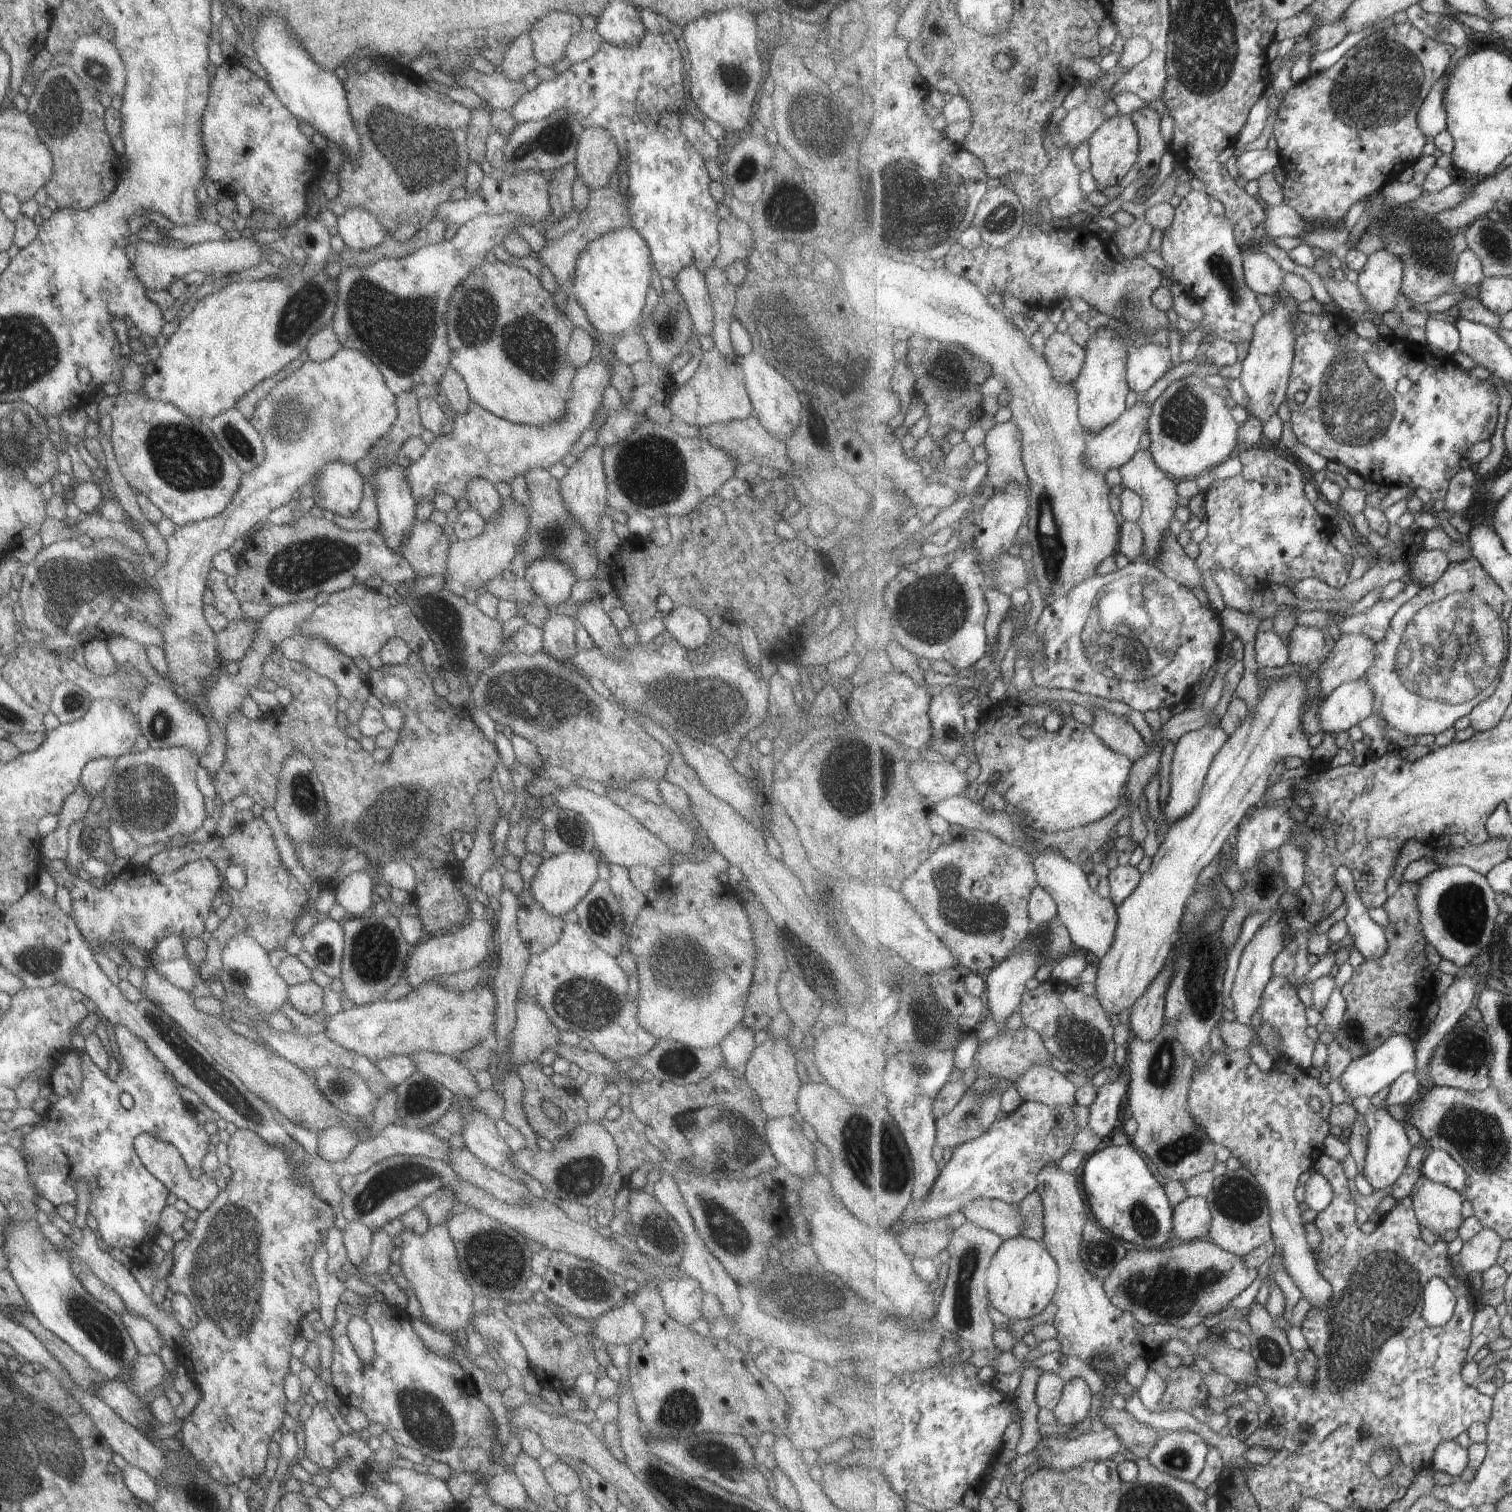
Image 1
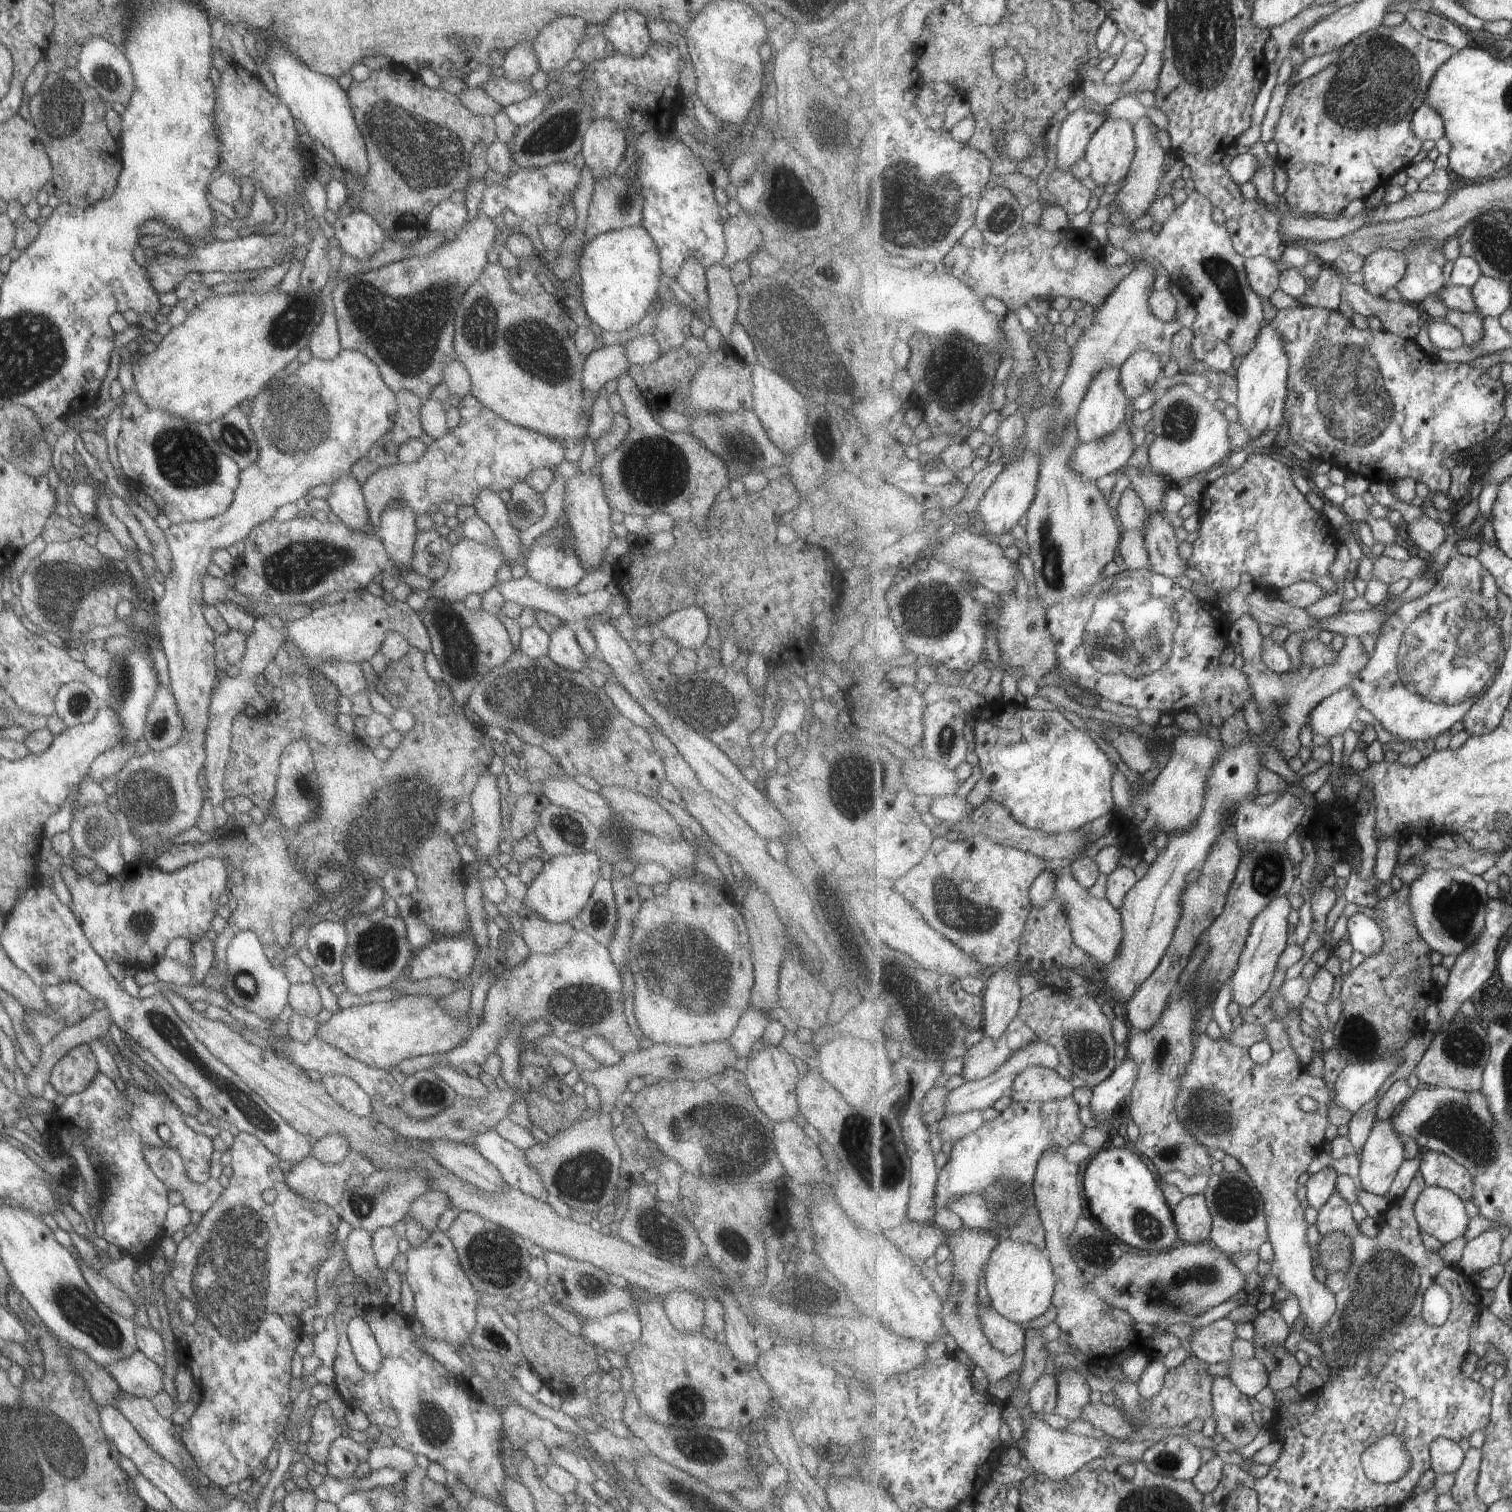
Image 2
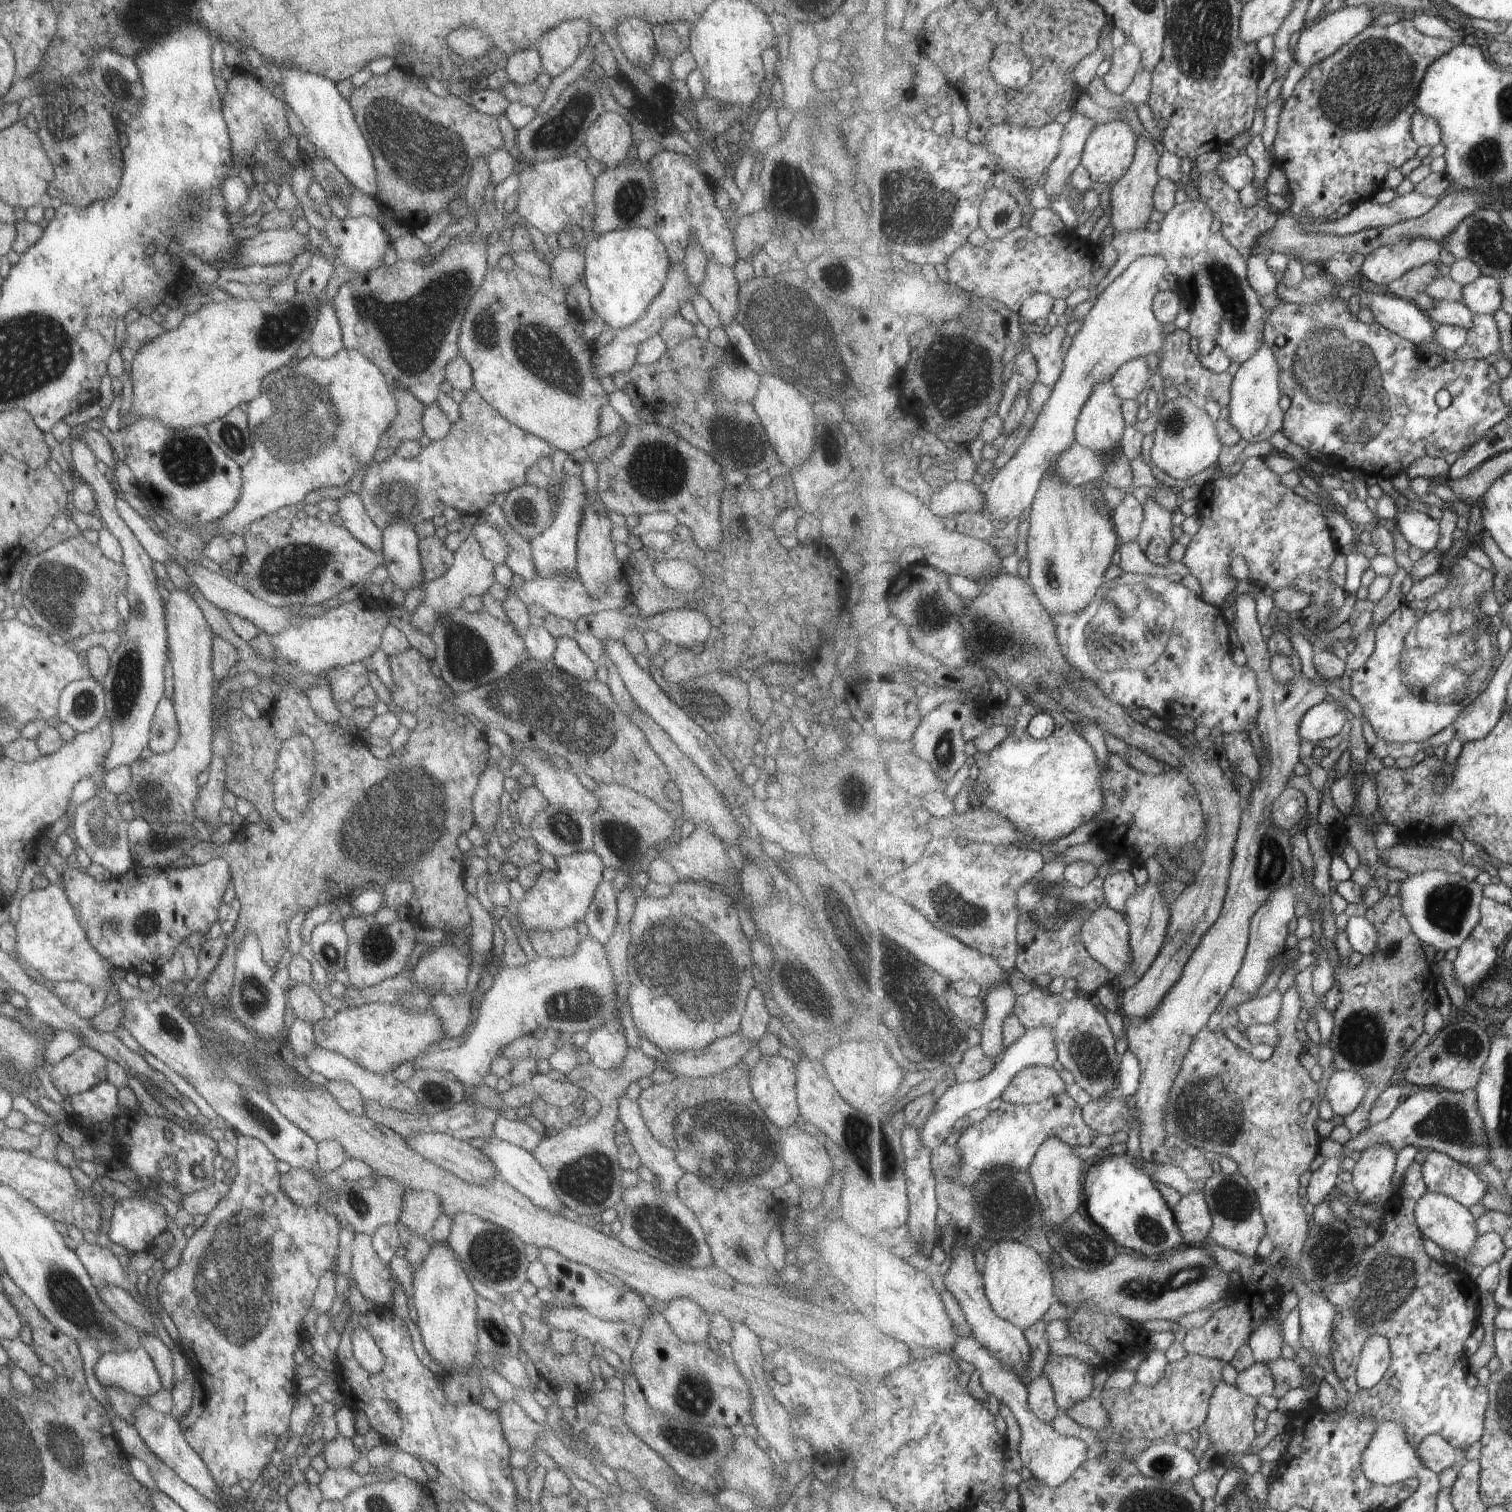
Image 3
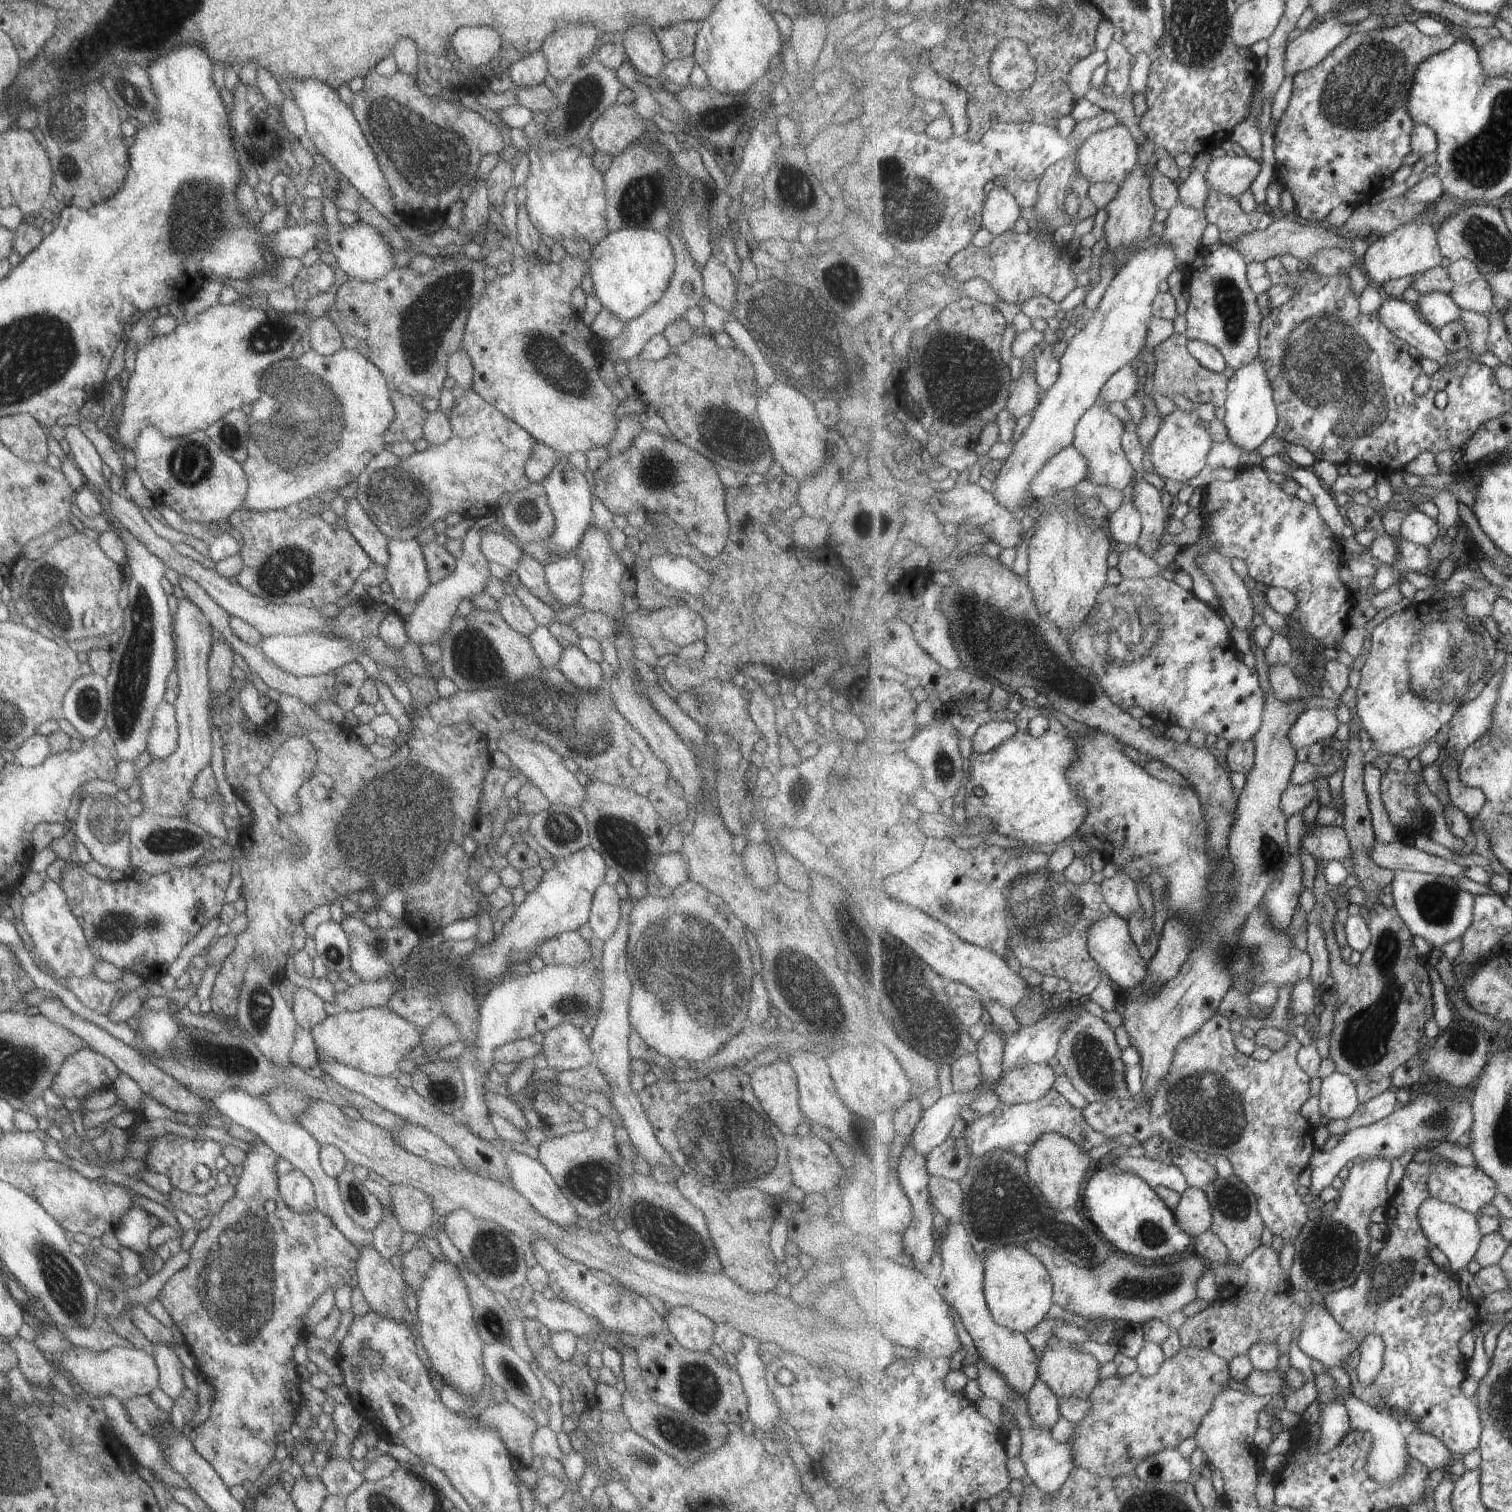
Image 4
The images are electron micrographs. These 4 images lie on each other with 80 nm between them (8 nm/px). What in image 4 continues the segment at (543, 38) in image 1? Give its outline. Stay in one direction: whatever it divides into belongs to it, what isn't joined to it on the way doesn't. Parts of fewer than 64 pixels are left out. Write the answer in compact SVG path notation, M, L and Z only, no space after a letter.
M566 24L551 33L540 46L541 54L546 62L549 76L557 82L565 80L577 67L581 66L583 58L588 57L597 42L597 30L591 25Z

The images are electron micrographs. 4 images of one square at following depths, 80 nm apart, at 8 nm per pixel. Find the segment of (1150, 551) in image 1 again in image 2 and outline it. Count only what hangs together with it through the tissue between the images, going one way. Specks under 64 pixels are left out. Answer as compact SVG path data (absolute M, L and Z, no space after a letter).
M1125 466L1126 475L1131 479L1131 487L1133 487L1145 503L1148 510L1148 518L1159 511L1164 515L1163 511L1163 492L1166 488L1175 486L1168 478L1157 473L1153 468L1146 472L1141 472L1130 466Z

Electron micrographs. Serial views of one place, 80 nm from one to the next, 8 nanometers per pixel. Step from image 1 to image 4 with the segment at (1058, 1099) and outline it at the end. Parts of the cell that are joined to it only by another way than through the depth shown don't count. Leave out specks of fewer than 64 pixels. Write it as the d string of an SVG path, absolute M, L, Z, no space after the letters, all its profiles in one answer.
M1029 1063L1005 1071L994 1092L1001 1103L1030 1103L1049 1094L1056 1080L1053 1068L1044 1063Z

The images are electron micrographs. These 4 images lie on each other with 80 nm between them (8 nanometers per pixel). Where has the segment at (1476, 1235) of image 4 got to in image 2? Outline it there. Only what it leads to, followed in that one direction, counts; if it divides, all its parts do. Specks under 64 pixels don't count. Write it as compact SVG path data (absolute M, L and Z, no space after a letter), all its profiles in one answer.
M1427 1187L1416 1202L1416 1217L1423 1232L1435 1237L1442 1244L1462 1236L1465 1238L1472 1218L1465 1210L1465 1201L1454 1192L1443 1187Z

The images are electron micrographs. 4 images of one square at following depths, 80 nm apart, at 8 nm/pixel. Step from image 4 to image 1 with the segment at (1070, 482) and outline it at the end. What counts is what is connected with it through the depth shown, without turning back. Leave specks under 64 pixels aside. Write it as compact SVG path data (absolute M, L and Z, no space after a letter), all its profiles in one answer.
M1143 402L1134 404L1130 410L1125 411L1123 417L1119 417L1117 422L1108 426L1107 429L1103 429L1089 440L1084 452L1084 462L1091 470L1099 471L1103 474L1109 472L1111 468L1120 469L1140 451L1143 432L1145 432L1145 426L1149 424L1151 415L1152 405L1147 406Z

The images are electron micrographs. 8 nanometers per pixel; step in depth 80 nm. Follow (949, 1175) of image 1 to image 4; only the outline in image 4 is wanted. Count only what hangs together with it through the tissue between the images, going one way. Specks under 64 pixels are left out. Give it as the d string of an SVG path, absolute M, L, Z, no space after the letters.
M1054 1088L1050 1090L1049 1094L1041 1097L1039 1100L1031 1101L1030 1103L1017 1103L1014 1105L1008 1105L1005 1103L999 1103L998 1107L987 1116L979 1117L974 1122L971 1122L965 1128L966 1141L969 1143L969 1146L972 1148L974 1155L972 1156L972 1161L977 1157L983 1158L986 1152L989 1152L991 1149L995 1150L996 1148L1005 1149L1008 1151L1016 1152L1022 1157L1031 1150L1031 1145L1035 1144L1035 1141L1045 1133L1059 1133L1063 1136L1071 1138L1073 1142L1076 1142L1083 1150L1089 1152L1093 1150L1095 1146L1103 1146L1109 1142L1109 1137L1102 1132L1097 1132L1085 1118L1082 1110L1075 1108L1068 1100L1063 1096L1058 1090Z

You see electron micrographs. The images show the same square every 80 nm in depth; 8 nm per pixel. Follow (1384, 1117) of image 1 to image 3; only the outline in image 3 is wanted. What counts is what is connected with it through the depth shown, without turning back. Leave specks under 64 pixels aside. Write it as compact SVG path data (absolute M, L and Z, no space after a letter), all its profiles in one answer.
M1375 1145L1371 1149L1367 1149L1362 1152L1361 1158L1355 1163L1354 1169L1350 1172L1352 1175L1352 1184L1358 1192L1358 1202L1354 1202L1359 1205L1388 1205L1388 1200L1393 1196L1395 1190L1391 1189L1393 1186L1393 1174L1395 1174L1395 1164L1397 1164L1397 1152L1387 1145Z

